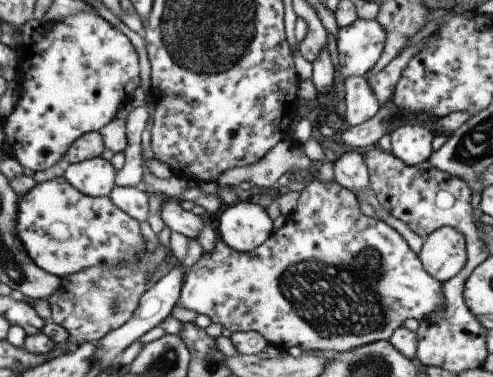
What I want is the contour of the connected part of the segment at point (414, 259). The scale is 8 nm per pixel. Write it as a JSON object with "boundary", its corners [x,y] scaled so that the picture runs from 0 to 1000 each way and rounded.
{"boundary":[[[682,480],[631,483],[606,520],[606,536],[598,565],[576,584],[570,584],[552,626],[542,631],[523,658],[501,671],[489,671],[454,647],[448,637],[438,645],[432,671],[412,671],[408,687],[383,716],[375,732],[371,761],[359,796],[357,812],[391,825],[398,836],[422,838],[432,857],[450,862],[458,886],[483,878],[519,878],[529,886],[548,915],[560,920],[570,934],[594,920],[611,923],[615,936],[680,939],[722,920],[748,915],[767,905],[789,905],[797,881],[811,870],[826,846],[846,846],[852,851],[870,844],[878,828],[905,822],[905,793],[899,777],[899,751],[876,737],[856,706],[850,679],[834,663],[822,631],[773,589],[767,581],[740,573],[732,562],[730,536],[722,515],[694,499]]]}

